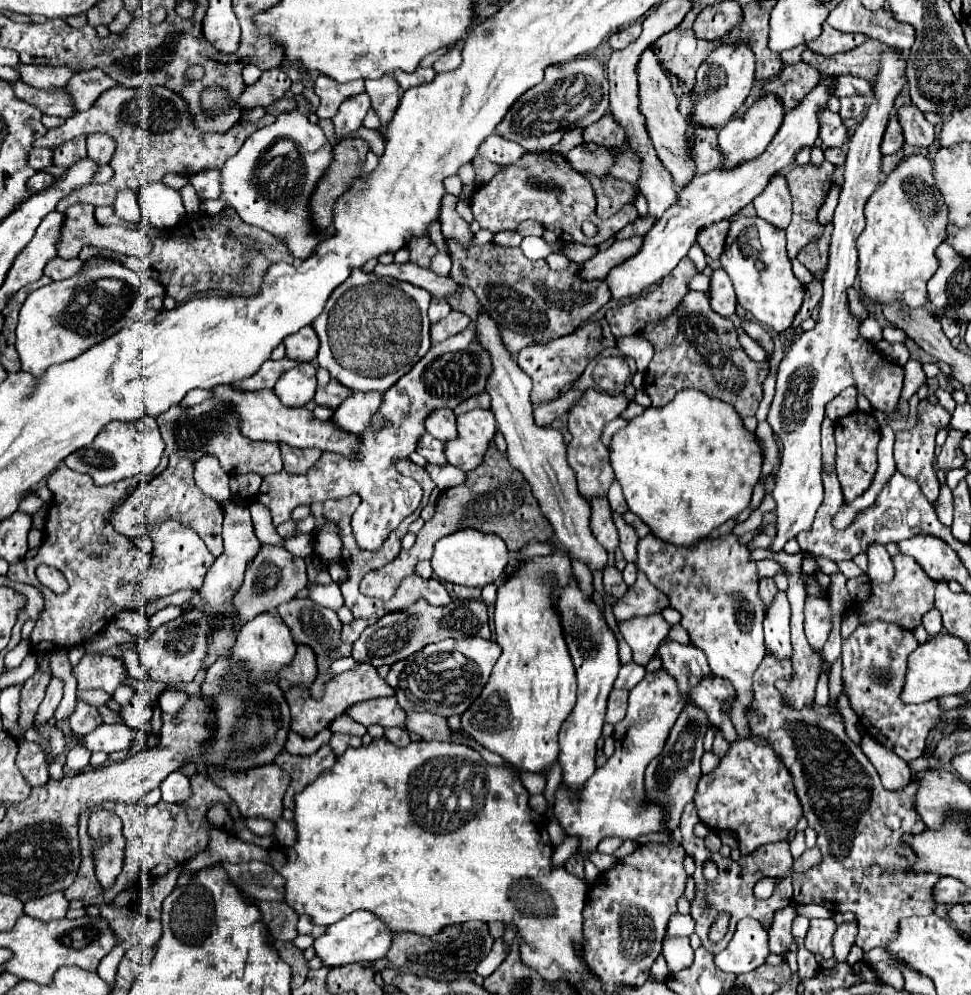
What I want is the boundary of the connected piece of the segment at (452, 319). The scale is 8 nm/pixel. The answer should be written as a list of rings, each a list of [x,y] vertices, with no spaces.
[[[453,309],[453,311],[443,319],[443,321],[431,325],[431,343],[445,341],[447,337],[451,337],[451,335],[463,331],[469,323],[471,323],[471,319],[469,319],[465,313]]]

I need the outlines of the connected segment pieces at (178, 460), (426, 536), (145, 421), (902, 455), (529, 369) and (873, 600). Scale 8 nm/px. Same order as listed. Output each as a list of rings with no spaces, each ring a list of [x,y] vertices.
[[[171,455],[169,457],[169,467],[157,475],[151,481],[141,481],[139,487],[125,499],[121,507],[117,507],[111,515],[111,523],[119,533],[129,535],[129,525],[131,525],[131,537],[137,535],[147,535],[145,525],[161,525],[167,519],[175,519],[185,527],[191,527],[197,535],[203,537],[207,549],[213,555],[223,553],[223,539],[221,539],[221,523],[223,523],[223,507],[217,505],[213,499],[205,497],[195,481],[193,481],[193,463],[189,459]]]
[[[491,443],[491,447],[485,453],[483,463],[475,471],[467,473],[467,481],[463,485],[445,489],[441,493],[441,497],[435,505],[435,515],[417,533],[415,545],[407,551],[401,551],[395,557],[395,561],[391,561],[389,565],[367,573],[361,581],[361,593],[383,601],[389,600],[395,595],[401,581],[415,573],[415,565],[419,561],[431,559],[435,543],[441,537],[455,533],[457,529],[475,527],[485,533],[495,533],[507,543],[509,551],[519,551],[521,545],[527,545],[531,541],[549,541],[553,537],[553,531],[551,531],[547,519],[543,519],[537,499],[533,497],[531,489],[523,489],[523,487],[527,487],[523,475],[515,467],[511,467],[507,461],[507,455],[499,453],[495,443]]]
[[[143,417],[141,421],[133,421],[133,423],[113,421],[113,425],[107,425],[95,437],[93,445],[85,449],[77,449],[77,453],[65,457],[65,465],[77,473],[89,475],[95,481],[95,485],[109,485],[121,479],[131,479],[139,473],[143,475],[153,473],[163,457],[163,449],[165,445],[153,417]]]
[[[921,401],[919,403],[919,423],[915,429],[911,431],[903,431],[903,433],[897,433],[895,435],[895,463],[897,463],[897,469],[913,479],[915,483],[919,483],[921,487],[921,493],[927,497],[927,501],[935,501],[937,495],[939,495],[939,479],[931,467],[931,461],[935,457],[936,448],[936,435],[940,429],[947,427],[951,421],[951,415],[941,407],[941,405],[931,405],[929,401]]]
[[[601,319],[601,321],[585,323],[573,335],[565,335],[545,345],[529,345],[521,349],[517,357],[517,365],[533,379],[533,393],[531,393],[533,405],[557,399],[563,387],[569,387],[571,383],[575,383],[585,371],[585,367],[589,365],[589,361],[593,361],[603,349],[609,349],[609,347],[615,347],[615,337],[609,329],[609,323]]]
[[[899,553],[893,557],[893,563],[895,563],[895,571],[897,571],[895,579],[891,583],[871,581],[871,597],[859,609],[859,617],[861,617],[861,623],[873,621],[873,619],[883,619],[889,623],[897,623],[897,625],[905,627],[907,631],[913,631],[921,623],[923,613],[933,609],[937,581],[929,579],[929,575],[925,575],[921,565],[913,557]]]

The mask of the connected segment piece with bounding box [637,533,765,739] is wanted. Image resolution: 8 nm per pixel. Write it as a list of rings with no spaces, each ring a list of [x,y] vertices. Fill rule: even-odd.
[[[649,533],[639,541],[637,569],[665,593],[671,607],[683,615],[681,625],[689,631],[691,643],[703,649],[711,671],[717,677],[729,679],[737,689],[737,699],[729,713],[739,737],[749,737],[745,709],[751,705],[753,697],[751,677],[765,657],[765,603],[759,597],[759,575],[755,561],[751,561],[751,549],[733,533],[717,539],[705,537],[691,547],[669,545]]]

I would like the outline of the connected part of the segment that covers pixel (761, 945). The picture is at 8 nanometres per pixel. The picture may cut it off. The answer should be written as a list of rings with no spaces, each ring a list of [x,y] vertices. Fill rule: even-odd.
[[[741,919],[729,945],[715,955],[715,965],[725,973],[747,973],[769,957],[767,931],[755,919]]]

